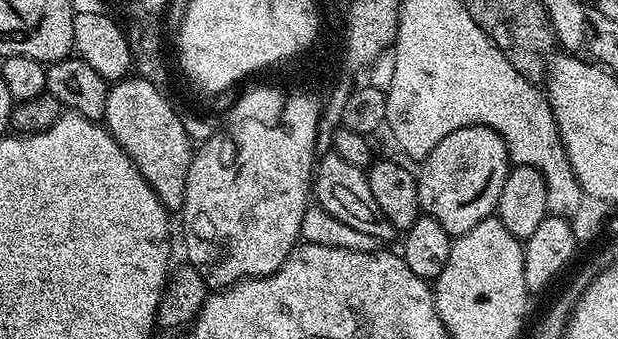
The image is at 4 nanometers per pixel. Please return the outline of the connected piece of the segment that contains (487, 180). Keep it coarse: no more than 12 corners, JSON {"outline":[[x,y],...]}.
{"outline":[[491,127],[420,162],[422,214],[450,237],[494,216],[510,168]]}

